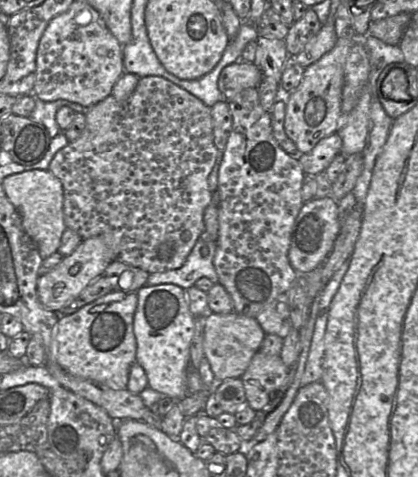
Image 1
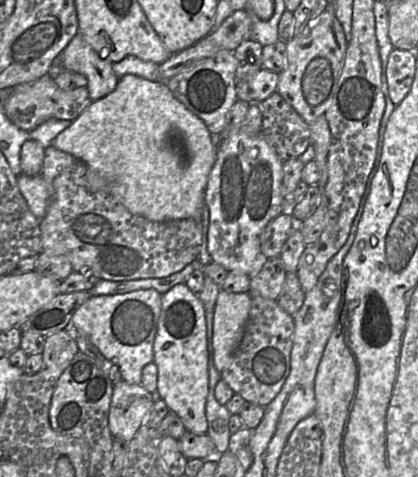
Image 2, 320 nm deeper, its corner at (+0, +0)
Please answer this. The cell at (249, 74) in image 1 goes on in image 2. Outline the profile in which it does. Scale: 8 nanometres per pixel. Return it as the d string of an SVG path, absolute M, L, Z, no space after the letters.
M262 68L248 81L237 83L237 98L248 103L263 102L277 91L278 81L278 74Z

